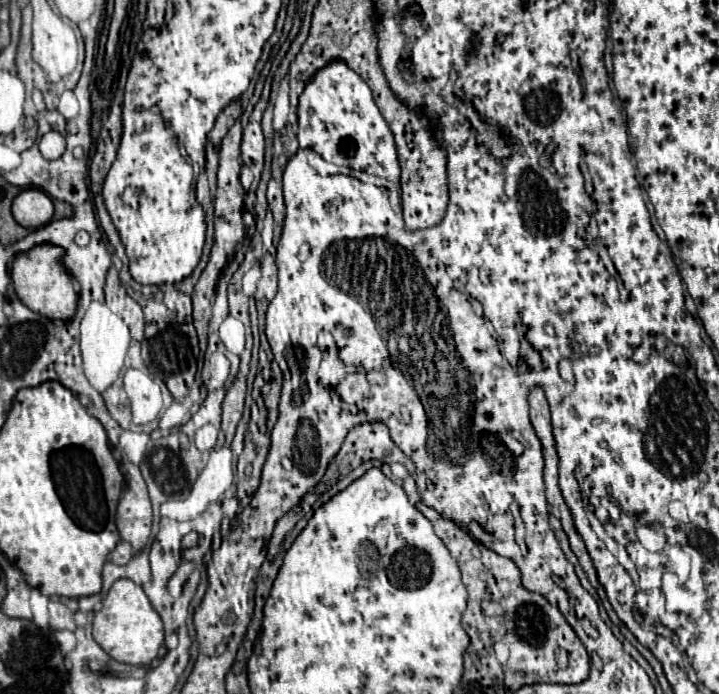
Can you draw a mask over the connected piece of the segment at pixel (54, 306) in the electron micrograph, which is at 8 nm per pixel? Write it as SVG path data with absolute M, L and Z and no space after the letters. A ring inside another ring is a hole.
M39 245L27 253L19 253L11 267L11 279L17 291L17 297L27 305L31 311L41 313L49 319L61 319L69 321L77 311L77 293L73 289L71 275L67 269L63 269L63 263L59 261L61 249L53 245Z

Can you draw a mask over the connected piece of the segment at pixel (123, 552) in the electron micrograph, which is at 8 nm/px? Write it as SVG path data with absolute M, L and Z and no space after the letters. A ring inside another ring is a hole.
M119 541L117 547L111 551L108 556L109 561L113 561L115 565L127 565L133 557L133 549L131 545L127 545L127 541Z

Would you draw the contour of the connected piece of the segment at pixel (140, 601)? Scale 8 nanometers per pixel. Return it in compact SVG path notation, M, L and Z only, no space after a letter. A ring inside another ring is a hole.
M115 581L111 593L107 593L103 601L103 607L95 613L93 637L101 649L119 663L151 665L163 645L163 621L139 585L133 581Z

